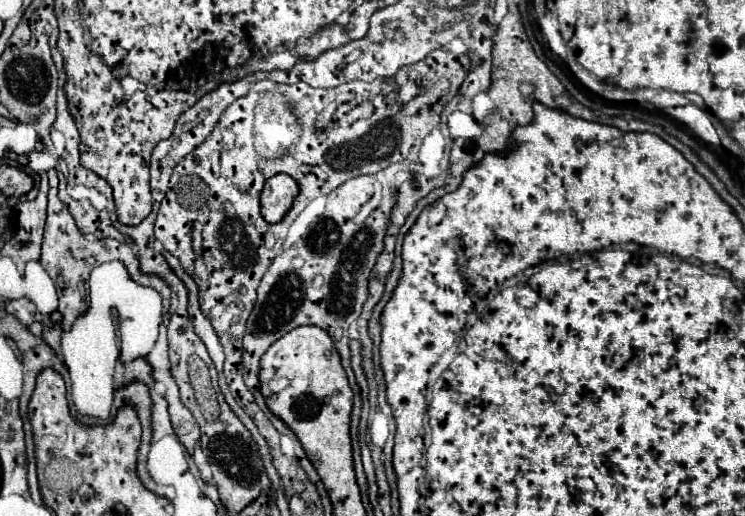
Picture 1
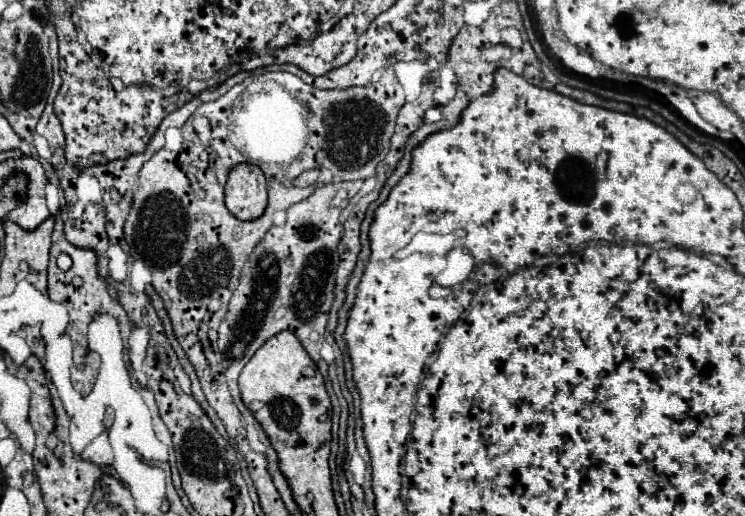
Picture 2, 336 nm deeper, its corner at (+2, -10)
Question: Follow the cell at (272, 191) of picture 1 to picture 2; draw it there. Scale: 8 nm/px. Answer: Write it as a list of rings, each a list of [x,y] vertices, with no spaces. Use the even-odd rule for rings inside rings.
[[[238,164],[226,182],[226,208],[238,220],[256,220],[268,204],[266,176],[258,166]]]

